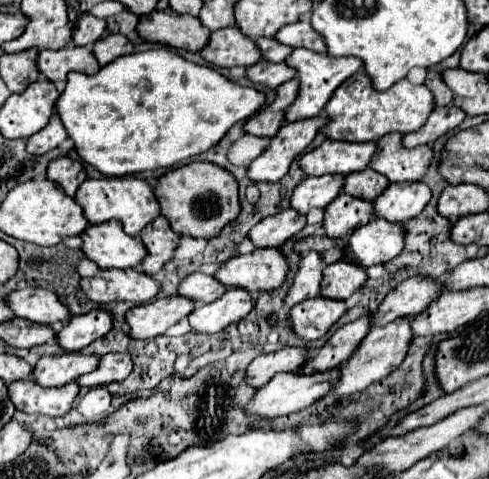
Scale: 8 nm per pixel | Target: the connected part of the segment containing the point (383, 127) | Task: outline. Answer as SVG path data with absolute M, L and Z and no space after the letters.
M357 72L349 80L345 80L327 102L325 112L331 122L323 128L325 136L331 140L347 140L347 142L371 142L379 140L389 132L417 132L425 126L429 112L433 112L433 96L429 96L429 88L423 84L411 84L407 78L399 80L387 92L377 92L365 76L365 72Z

